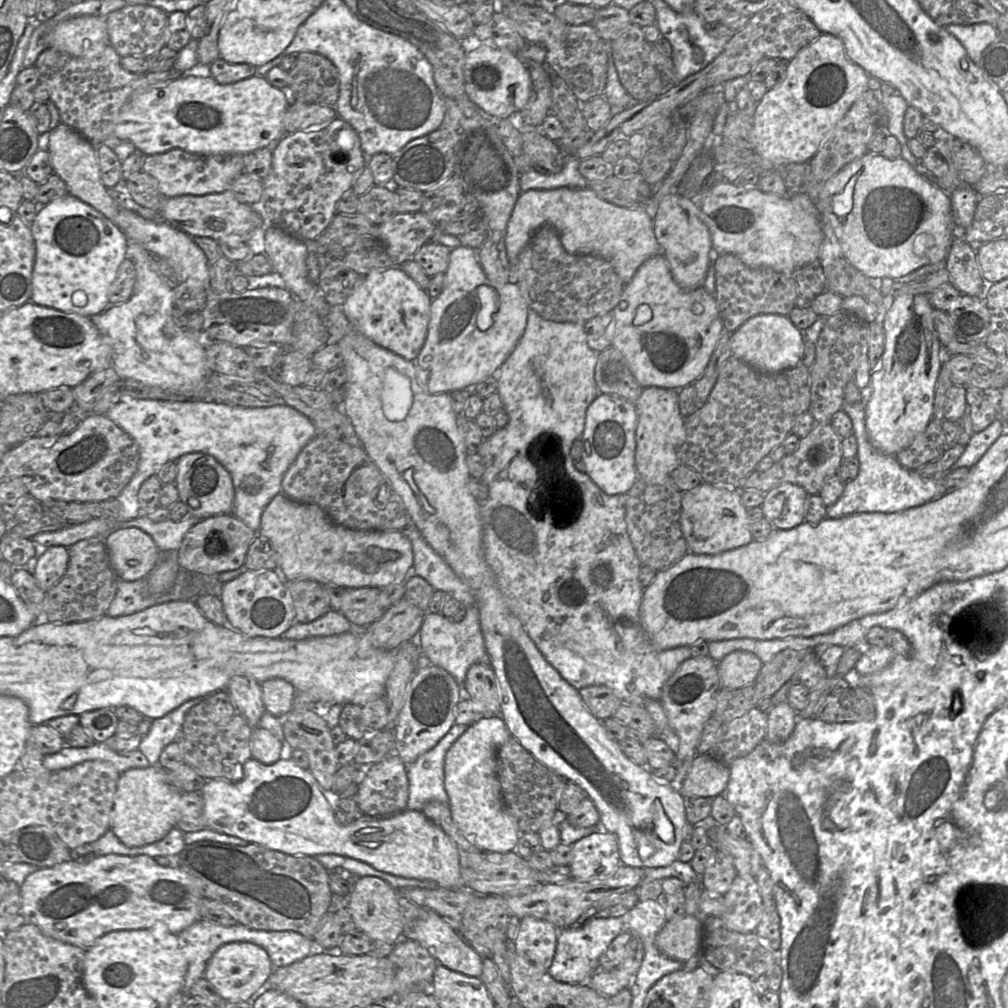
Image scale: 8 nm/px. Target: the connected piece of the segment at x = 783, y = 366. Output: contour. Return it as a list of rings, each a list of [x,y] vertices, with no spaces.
[[[760,314],[751,317],[731,333],[729,343],[732,355],[762,373],[779,373],[801,363],[804,335],[788,318],[778,314]]]

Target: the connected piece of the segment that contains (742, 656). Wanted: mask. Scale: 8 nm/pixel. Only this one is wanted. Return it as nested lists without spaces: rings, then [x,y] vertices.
[[[734,651],[718,662],[721,689],[739,689],[752,684],[763,663],[753,653]]]

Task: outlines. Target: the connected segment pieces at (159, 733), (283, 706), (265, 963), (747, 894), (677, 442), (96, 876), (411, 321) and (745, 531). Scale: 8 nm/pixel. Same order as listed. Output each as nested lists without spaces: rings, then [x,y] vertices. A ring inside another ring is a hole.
[[[206,696],[190,699],[161,718],[153,719],[152,725],[140,742],[139,751],[147,758],[150,765],[158,765],[163,749],[170,743],[177,742],[182,730],[186,713],[202,702]]]
[[[271,678],[261,683],[265,710],[280,719],[292,711],[296,689],[287,680]]]
[[[230,942],[222,945],[213,954],[204,977],[226,1001],[247,1001],[271,976],[274,967],[264,948],[251,942]]]
[[[737,874],[730,889],[723,895],[720,919],[727,929],[749,933],[759,924],[763,910],[756,877]]]
[[[659,387],[643,388],[637,410],[635,463],[638,479],[658,484],[667,480],[681,463],[685,442],[685,418],[679,409],[679,392]]]
[[[108,854],[86,862],[69,860],[49,868],[41,868],[26,877],[20,887],[21,910],[27,923],[39,927],[54,939],[82,949],[90,948],[98,938],[112,931],[146,928],[165,924],[169,931],[179,934],[202,919],[200,900],[203,897],[199,882],[182,867],[161,866],[148,855],[126,856]]]
[[[400,266],[376,269],[364,275],[341,306],[349,324],[377,345],[415,361],[424,345],[432,298]]]
[[[702,482],[694,489],[683,493],[681,530],[687,541],[689,553],[716,555],[753,541],[747,508],[742,504],[739,490]]]

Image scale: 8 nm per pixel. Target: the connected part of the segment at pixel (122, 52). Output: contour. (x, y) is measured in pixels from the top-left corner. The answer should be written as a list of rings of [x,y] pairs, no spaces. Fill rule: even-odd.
[[[130,5],[106,16],[109,44],[122,58],[138,56],[149,58],[167,46],[169,13],[150,5]]]

